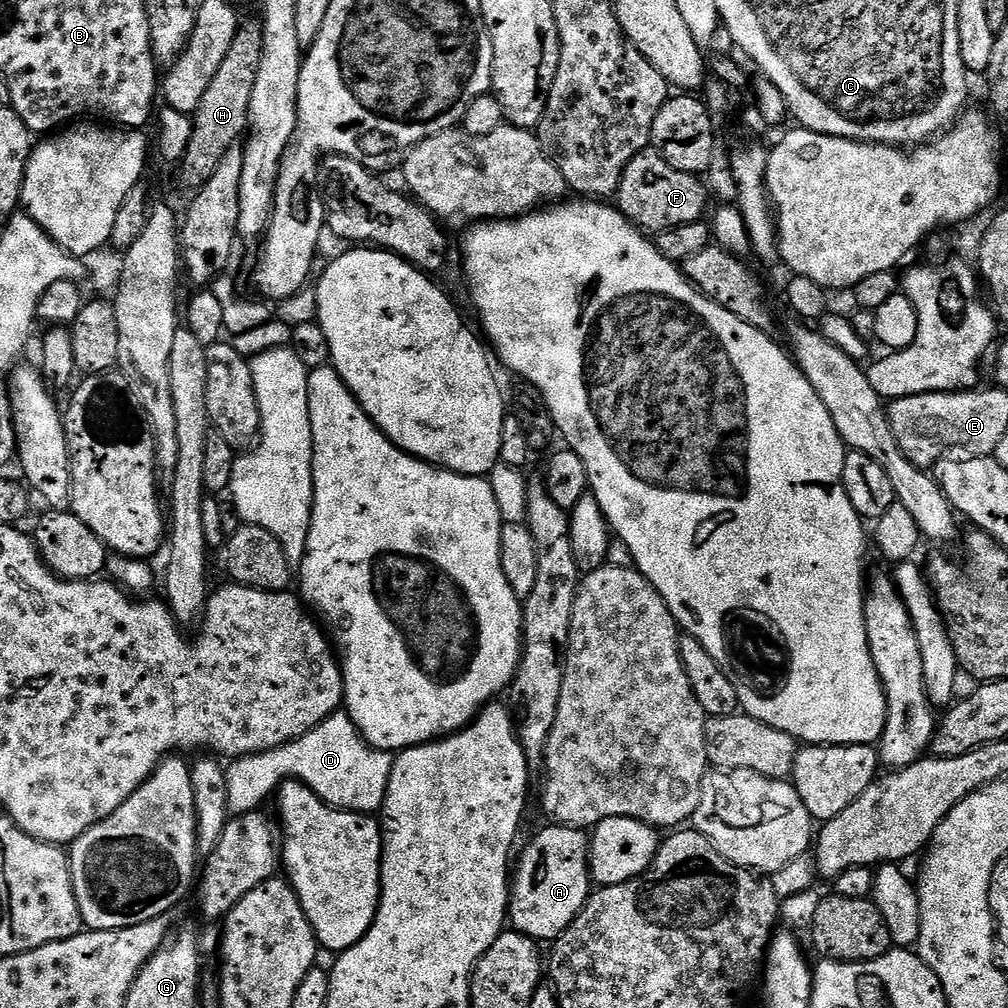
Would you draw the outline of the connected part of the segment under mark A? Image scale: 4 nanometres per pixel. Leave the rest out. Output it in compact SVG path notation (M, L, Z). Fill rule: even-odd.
M549 823L548 828L544 828L528 845L524 848L524 853L520 856L520 861L515 861L514 864L514 879L510 884L510 924L513 929L517 932L521 932L523 936L528 936L532 940L537 942L543 942L543 940L548 940L547 942L555 942L558 937L564 933L569 926L574 922L574 918L578 918L578 914L586 906L589 896L592 895L594 891L594 885L592 883L592 874L588 871L588 845L590 843L590 836L587 831L581 830L579 828L567 828L565 824L554 824Z

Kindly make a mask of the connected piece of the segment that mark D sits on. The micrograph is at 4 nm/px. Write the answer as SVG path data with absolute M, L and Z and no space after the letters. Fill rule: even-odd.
M341 710L283 748L229 759L224 769L228 811L232 816L261 811L264 803L277 795L281 784L300 780L318 794L323 804L341 812L376 814L384 806L393 759L393 753L369 746L347 711Z

